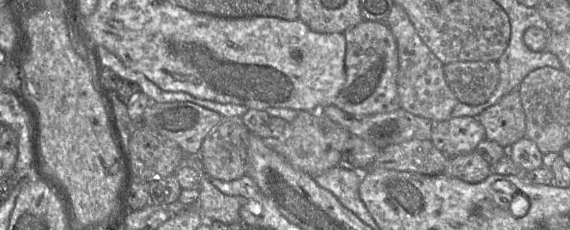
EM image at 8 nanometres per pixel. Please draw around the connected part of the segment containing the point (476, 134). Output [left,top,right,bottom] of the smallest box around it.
[430,116,485,157]

